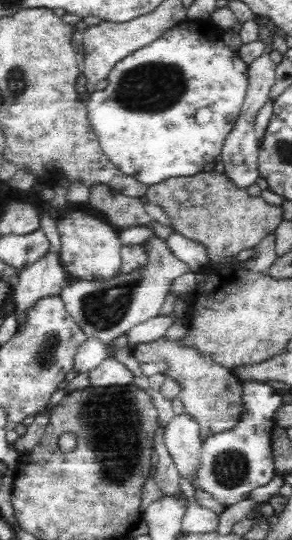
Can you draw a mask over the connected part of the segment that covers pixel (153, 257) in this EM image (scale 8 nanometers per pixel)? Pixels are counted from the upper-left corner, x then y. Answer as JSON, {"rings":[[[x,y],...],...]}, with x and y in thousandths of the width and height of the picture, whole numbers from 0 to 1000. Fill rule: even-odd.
{"rings":[[[545,439],[503,444],[490,457],[503,465],[497,493],[349,522],[243,517],[209,539],[229,578],[253,591],[253,600],[277,606],[295,626],[336,626],[366,639],[404,622],[428,620],[449,604],[534,587],[589,519],[634,504],[654,504],[647,493],[627,489]]]}

